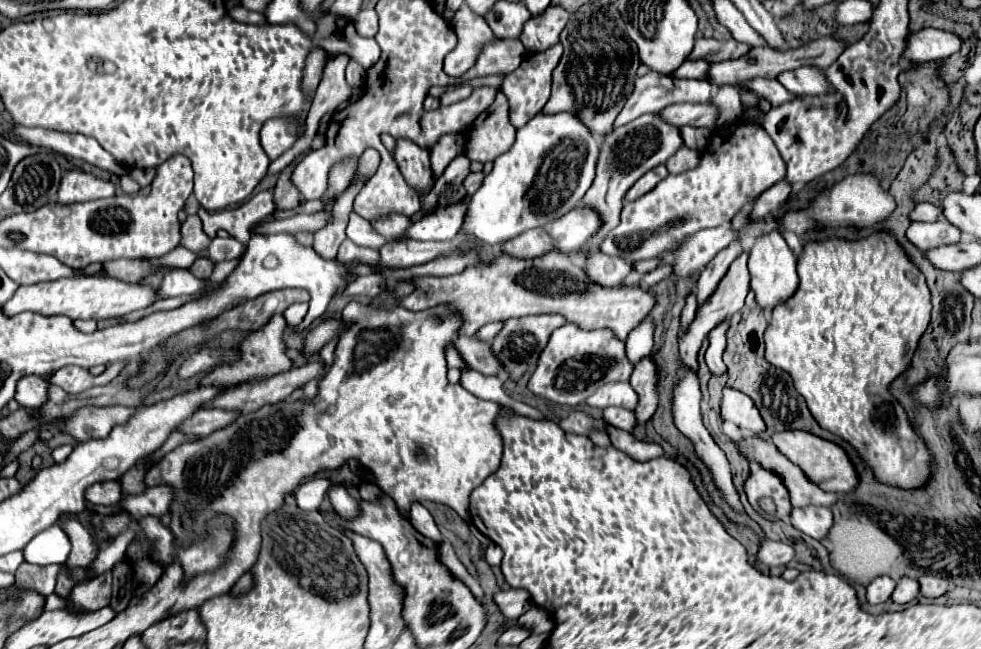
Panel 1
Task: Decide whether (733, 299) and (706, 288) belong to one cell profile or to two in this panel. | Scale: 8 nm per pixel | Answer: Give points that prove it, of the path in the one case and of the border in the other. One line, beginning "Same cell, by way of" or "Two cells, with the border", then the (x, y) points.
Two cells, with the border (697, 309), (709, 303), (710, 296), (713, 296), (714, 292), (717, 291), (718, 284), (721, 283), (722, 278), (728, 272), (730, 264), (737, 258)

